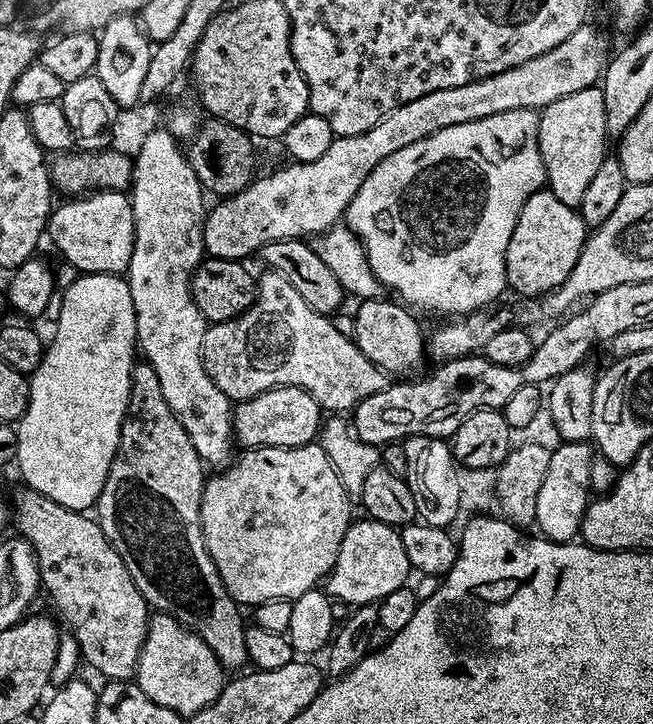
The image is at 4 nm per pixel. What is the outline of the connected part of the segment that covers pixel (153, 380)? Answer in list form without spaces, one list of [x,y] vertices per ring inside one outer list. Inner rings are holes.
[[[137,362],[132,368],[128,413],[122,422],[118,450],[110,466],[106,486],[102,486],[102,494],[94,505],[94,516],[102,534],[106,534],[114,550],[118,550],[122,562],[126,562],[126,570],[130,570],[130,578],[134,578],[134,586],[138,586],[144,600],[157,613],[173,616],[178,623],[198,634],[198,638],[214,650],[220,665],[232,670],[248,664],[244,633],[246,620],[240,617],[241,605],[228,593],[204,541],[200,507],[205,479],[206,465],[198,450],[194,450],[190,434],[174,410],[170,410],[162,394],[162,385],[158,382],[158,374],[154,374],[154,366]]]

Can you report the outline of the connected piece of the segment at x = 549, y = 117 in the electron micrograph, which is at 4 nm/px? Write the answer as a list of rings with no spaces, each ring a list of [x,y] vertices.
[[[593,86],[586,90],[578,90],[578,94],[566,94],[566,98],[558,98],[558,102],[550,102],[550,106],[539,109],[538,150],[544,163],[544,178],[547,191],[562,202],[562,206],[579,209],[582,194],[586,194],[586,186],[590,186],[590,178],[598,174],[598,166],[602,166],[606,149],[604,143],[610,140],[606,130],[606,102],[603,87]]]

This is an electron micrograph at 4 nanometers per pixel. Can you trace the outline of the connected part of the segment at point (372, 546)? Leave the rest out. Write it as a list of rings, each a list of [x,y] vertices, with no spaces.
[[[371,518],[363,519],[353,519],[349,524],[346,534],[342,538],[342,546],[338,546],[336,565],[326,577],[326,591],[329,597],[333,601],[341,600],[344,604],[350,604],[349,606],[378,602],[382,598],[386,598],[386,594],[394,594],[394,590],[403,588],[409,583],[410,569],[406,558],[406,546],[402,546],[399,531]]]

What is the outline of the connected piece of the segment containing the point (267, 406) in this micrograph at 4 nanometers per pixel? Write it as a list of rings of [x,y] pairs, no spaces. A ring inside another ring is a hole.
[[[286,386],[271,388],[254,398],[237,403],[234,408],[234,440],[245,449],[293,448],[313,443],[322,427],[319,402],[306,390]]]

